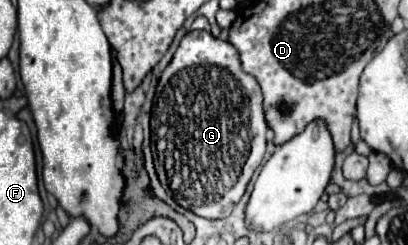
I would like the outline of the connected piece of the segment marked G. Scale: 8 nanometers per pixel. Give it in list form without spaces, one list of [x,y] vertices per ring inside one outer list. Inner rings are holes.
[[[191,30],[183,36],[171,64],[163,70],[153,98],[151,134],[155,138],[155,170],[173,200],[203,218],[225,218],[241,200],[253,172],[259,168],[267,146],[267,120],[259,82],[243,72],[239,52],[231,42],[213,38],[207,30]]]

